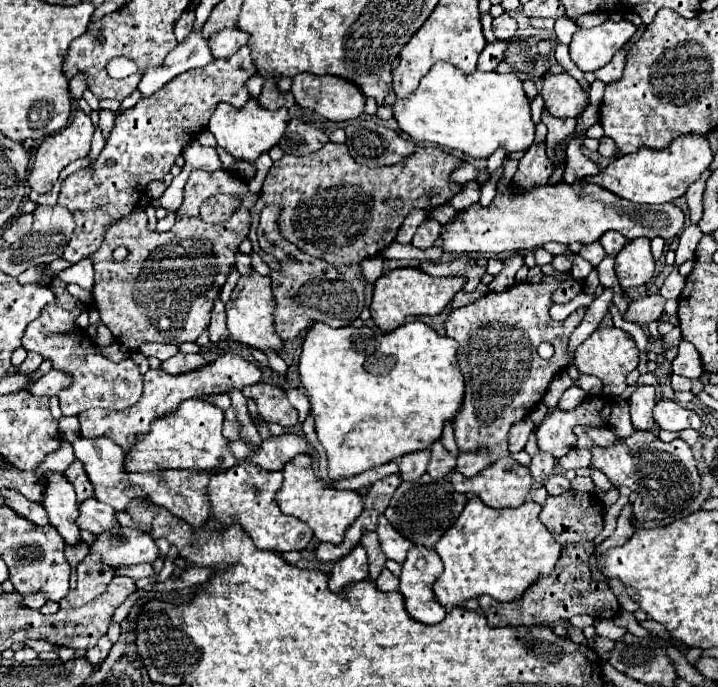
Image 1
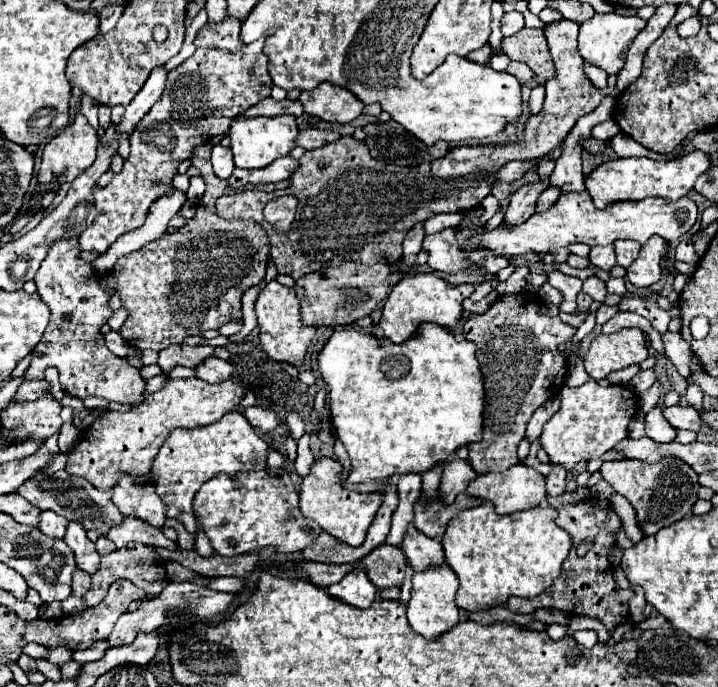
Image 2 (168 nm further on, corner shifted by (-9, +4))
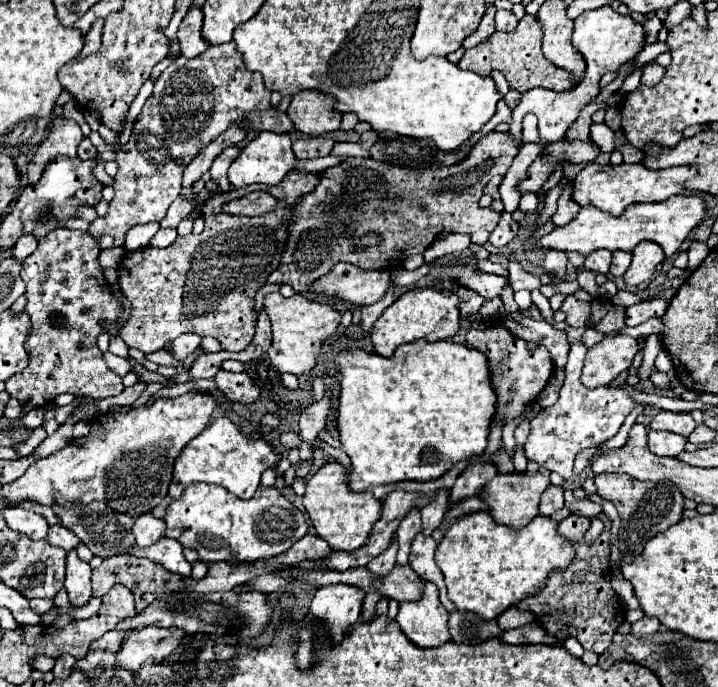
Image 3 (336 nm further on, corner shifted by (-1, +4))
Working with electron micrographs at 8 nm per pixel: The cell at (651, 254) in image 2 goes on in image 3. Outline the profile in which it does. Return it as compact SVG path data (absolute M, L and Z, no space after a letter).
M642 241L632 251L632 263L628 271L624 273L624 283L628 287L638 287L642 283L648 283L652 279L652 273L660 261L664 261L664 251L658 247L658 243Z

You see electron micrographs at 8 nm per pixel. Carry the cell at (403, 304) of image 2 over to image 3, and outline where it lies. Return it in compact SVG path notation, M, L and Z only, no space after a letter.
M422 287L422 289L410 289L406 293L402 293L388 309L384 309L384 313L378 317L378 321L374 323L372 331L370 331L370 339L374 343L374 351L378 355L390 357L394 353L394 347L402 345L402 343L410 343L416 339L426 339L430 343L440 341L440 339L450 339L456 335L458 331L458 323L460 323L460 297L452 291L442 291L442 289L430 289L430 287Z

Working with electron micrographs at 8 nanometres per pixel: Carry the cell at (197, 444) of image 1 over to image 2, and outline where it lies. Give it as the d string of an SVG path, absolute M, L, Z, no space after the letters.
M238 411L226 413L214 425L198 429L176 429L170 433L162 445L158 457L154 459L154 475L158 477L156 493L168 507L168 517L178 519L188 533L196 533L196 519L192 515L192 499L202 483L218 473L226 473L232 479L240 471L266 469L270 445L262 441L244 415Z

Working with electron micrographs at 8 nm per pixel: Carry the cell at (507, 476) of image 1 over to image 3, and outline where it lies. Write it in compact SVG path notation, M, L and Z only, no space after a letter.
M518 471L498 473L494 479L490 479L482 487L478 497L490 505L490 515L494 517L494 521L510 525L510 527L524 527L530 519L534 519L538 515L538 501L540 501L542 491L548 485L550 485L550 481L542 473L536 473L536 475L526 475L526 473L518 473Z

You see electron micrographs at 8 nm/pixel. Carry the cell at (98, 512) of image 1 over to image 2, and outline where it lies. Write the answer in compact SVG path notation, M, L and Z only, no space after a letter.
M124 517L124 523L120 527L112 527L108 533L108 539L114 541L116 549L122 549L130 543L142 543L148 547L160 547L160 549L170 549L170 551L178 549L178 545L166 539L162 531L134 517Z

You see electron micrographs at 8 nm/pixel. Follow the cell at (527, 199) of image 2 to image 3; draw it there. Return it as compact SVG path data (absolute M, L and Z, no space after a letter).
M504 211L502 217L500 217L500 223L496 225L494 233L490 235L490 243L492 243L494 247L504 247L508 241L514 239L516 233L518 233L518 223L512 219L510 213Z

